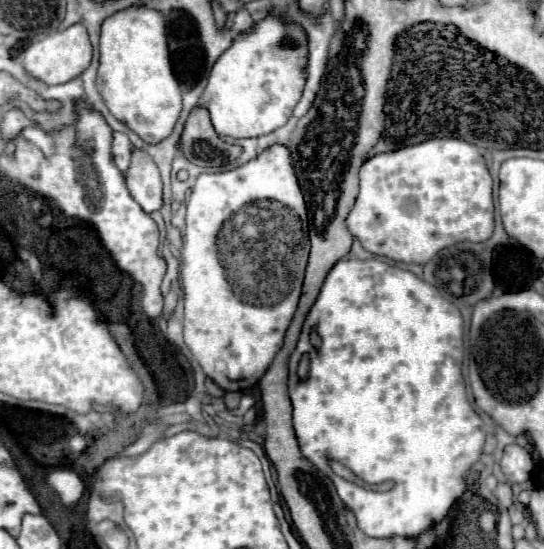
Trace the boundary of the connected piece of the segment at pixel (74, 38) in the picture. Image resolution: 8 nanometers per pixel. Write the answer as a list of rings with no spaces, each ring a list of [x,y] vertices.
[[[76,23],[64,31],[58,31],[46,39],[40,39],[40,41],[34,41],[30,43],[24,53],[24,69],[28,73],[28,77],[32,79],[38,79],[46,85],[58,85],[58,83],[68,83],[76,77],[80,77],[88,67],[90,67],[90,61],[92,61],[92,45],[90,45],[90,39],[88,39],[88,33],[86,33],[86,27]]]

